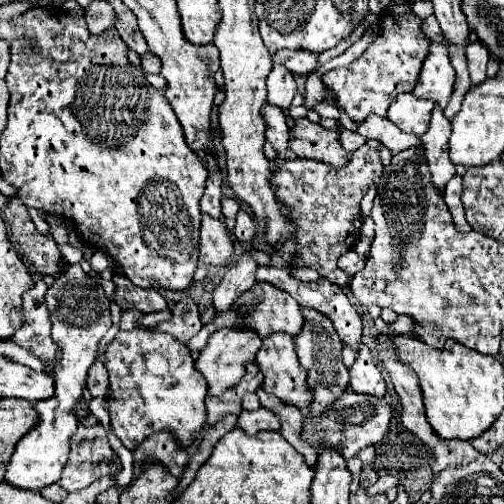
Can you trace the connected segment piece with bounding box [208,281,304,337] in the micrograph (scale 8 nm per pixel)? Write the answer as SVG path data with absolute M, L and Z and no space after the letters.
M258 281L254 287L252 287L252 293L244 293L244 297L240 299L240 305L232 309L234 313L232 315L220 315L220 317L214 317L212 323L208 323L210 331L216 331L220 327L236 327L236 325L244 325L248 329L256 329L260 333L260 337L266 337L268 333L274 333L274 331L286 331L290 335L296 335L300 333L300 325L304 325L304 319L302 319L302 313L300 313L300 305L296 303L296 299L274 287L272 283L266 283L266 281Z

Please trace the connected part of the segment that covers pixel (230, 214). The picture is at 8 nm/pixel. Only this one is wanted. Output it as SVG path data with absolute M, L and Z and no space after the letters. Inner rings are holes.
M228 197L222 199L222 215L226 219L234 219L236 213L238 213L238 209L240 209L240 205L238 205L236 199L228 199Z

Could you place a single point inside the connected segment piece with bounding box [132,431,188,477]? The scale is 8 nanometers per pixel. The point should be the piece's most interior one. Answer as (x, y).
(162, 446)

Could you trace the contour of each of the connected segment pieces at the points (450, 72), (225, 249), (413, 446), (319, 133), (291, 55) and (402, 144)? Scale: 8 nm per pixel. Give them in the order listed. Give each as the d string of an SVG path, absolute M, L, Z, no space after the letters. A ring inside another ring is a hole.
M430 43L430 51L424 59L418 83L412 93L418 99L434 101L444 109L450 101L452 91L454 91L454 81L456 81L456 71L450 63L446 45L444 43Z
M202 215L200 227L200 261L206 265L224 265L234 251L234 241L220 219Z
M388 383L388 391L386 391L384 399L386 399L388 403L392 403L392 407L394 407L394 419L392 419L390 431L388 431L388 435L384 437L384 441L382 441L380 445L376 445L376 465L374 465L374 467L376 467L376 473L378 473L378 475L382 475L382 473L394 473L394 475L400 479L400 483L406 485L406 491L410 493L410 501L416 503L416 501L420 499L420 495L422 495L424 491L428 491L430 485L432 485L432 479L434 479L434 471L432 471L434 453L432 453L432 449L422 447L424 443L422 443L412 431L408 431L408 429L402 425L402 421L400 421L402 405L400 405L400 401L398 401L398 397L396 397L396 391L394 391L392 383Z
M306 117L294 119L288 147L298 157L318 159L336 167L348 161L348 153L338 143L338 131L326 129L320 123L312 123Z
M280 49L274 53L274 63L282 63L286 65L292 73L302 73L302 75L310 75L312 71L318 69L316 65L316 57L318 55L312 55L312 53L304 53L302 49L300 51L290 51L290 49Z
M370 115L362 123L358 123L356 133L364 135L366 139L380 141L392 153L420 145L420 139L416 135L408 135L408 133L400 131L396 125L392 125L392 121L388 121L386 117L380 117L380 115Z

